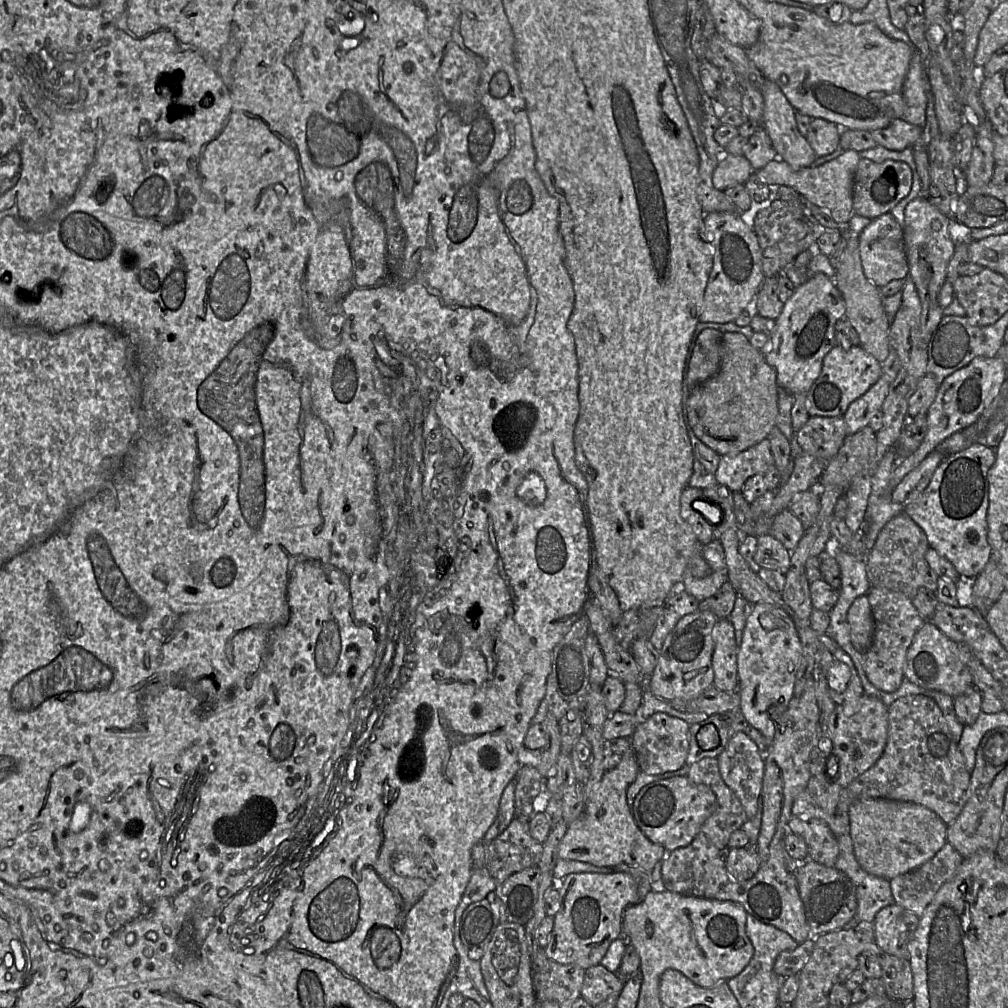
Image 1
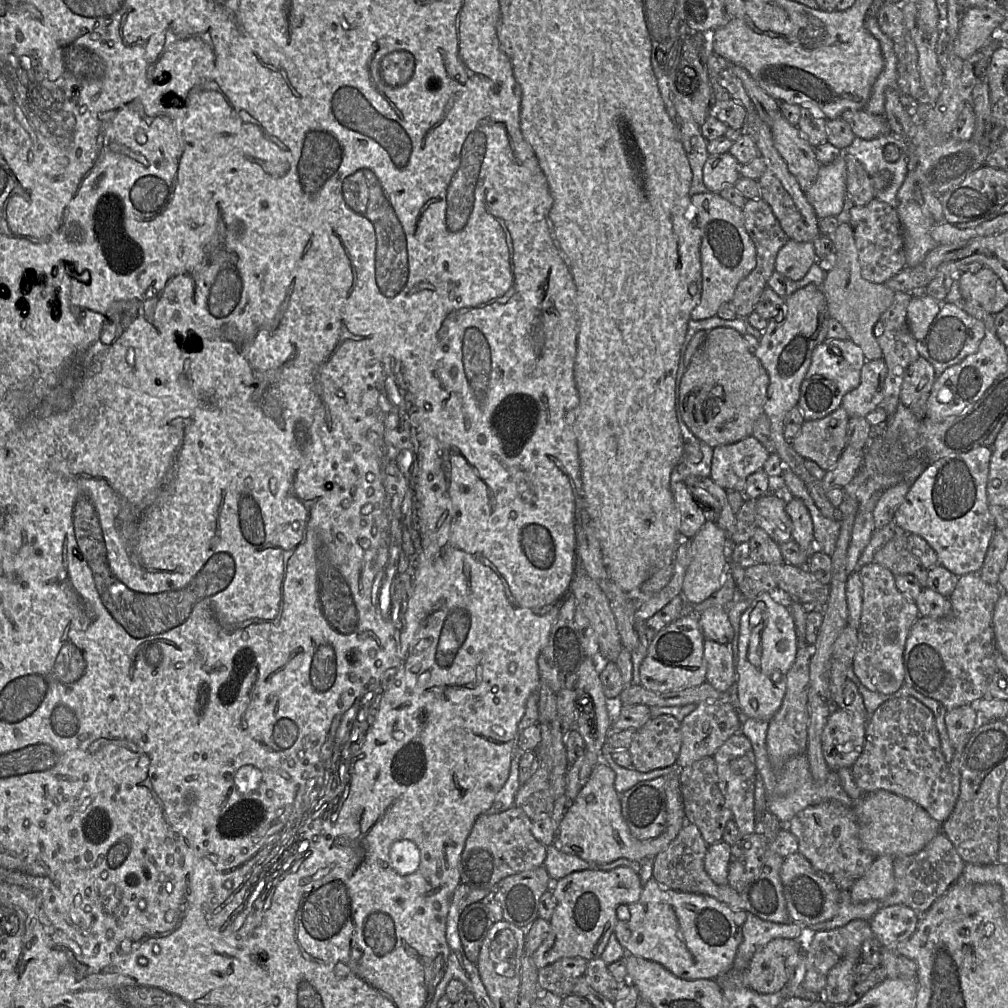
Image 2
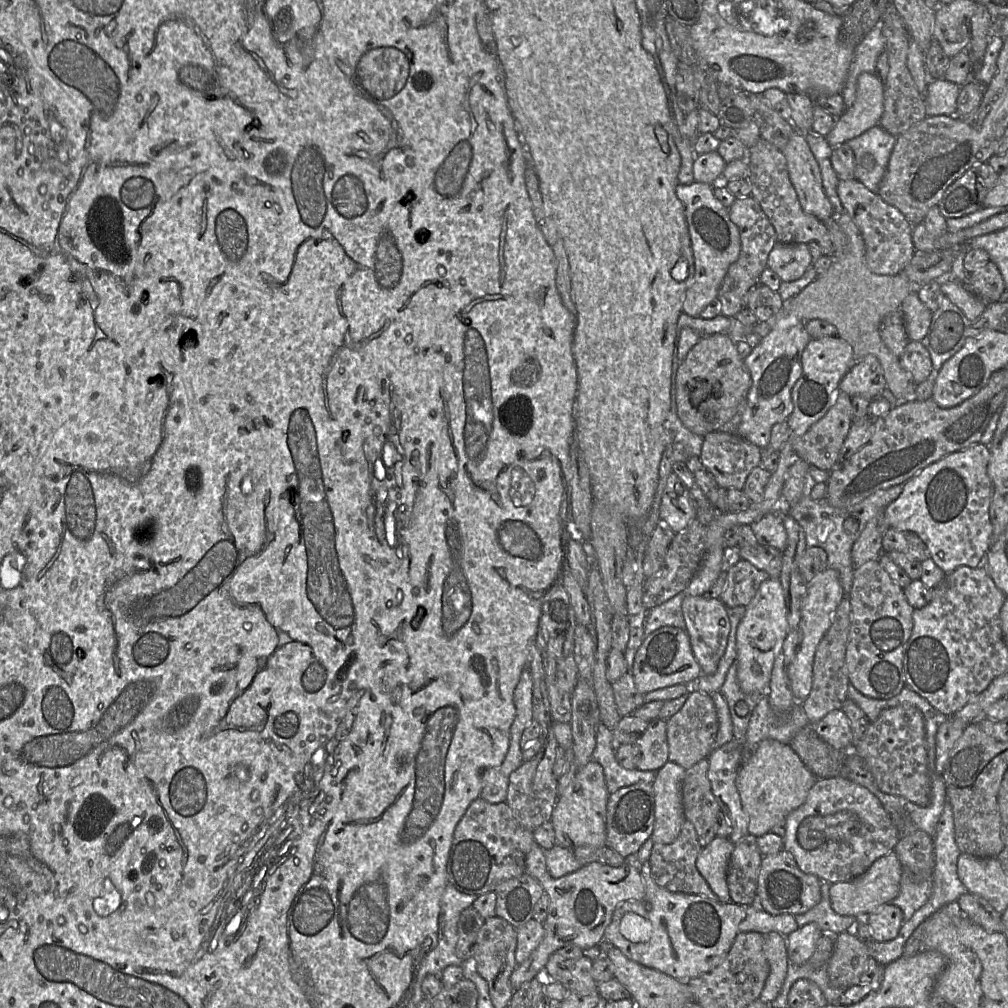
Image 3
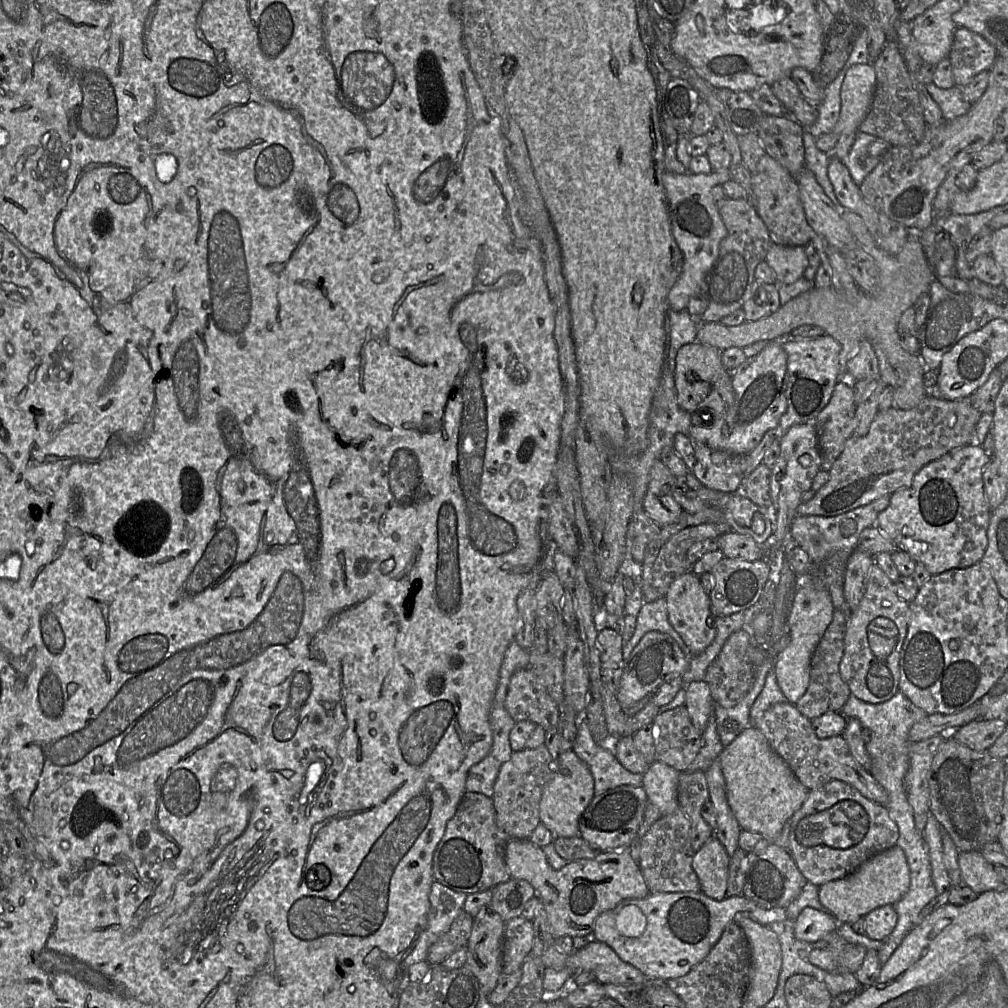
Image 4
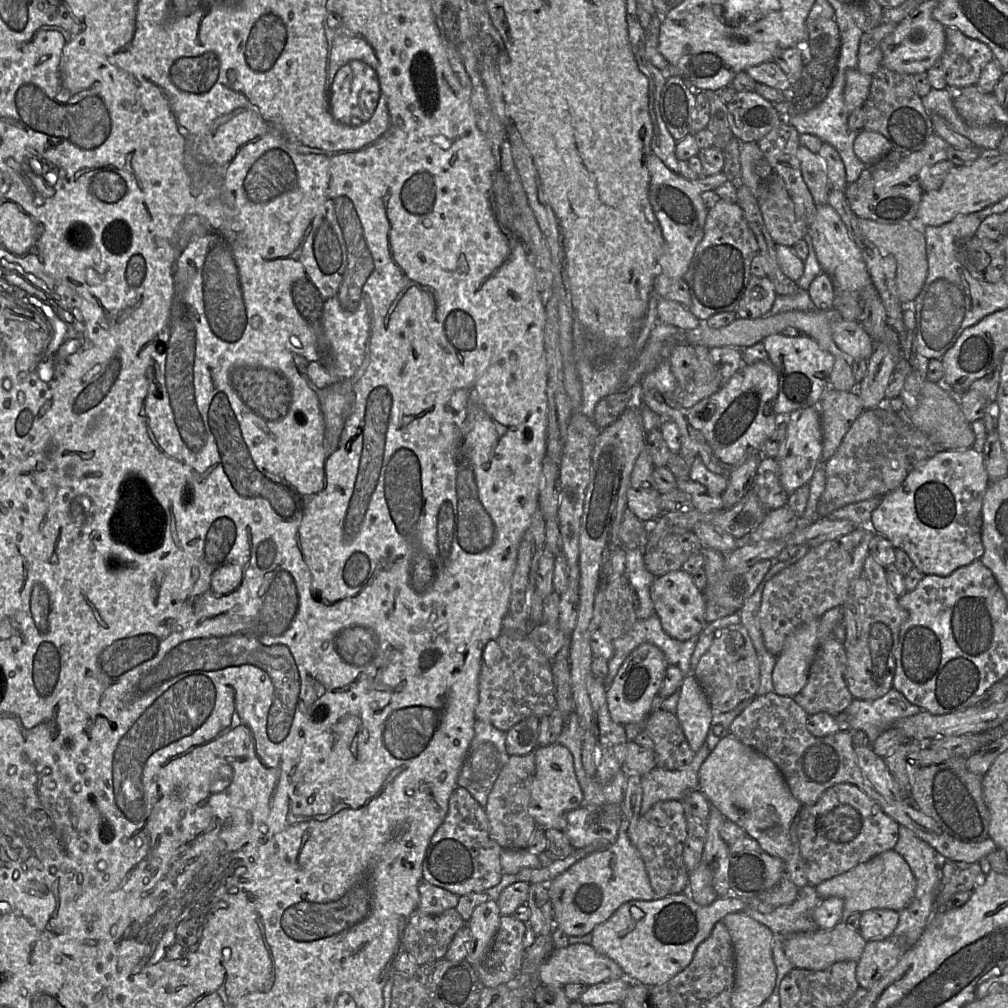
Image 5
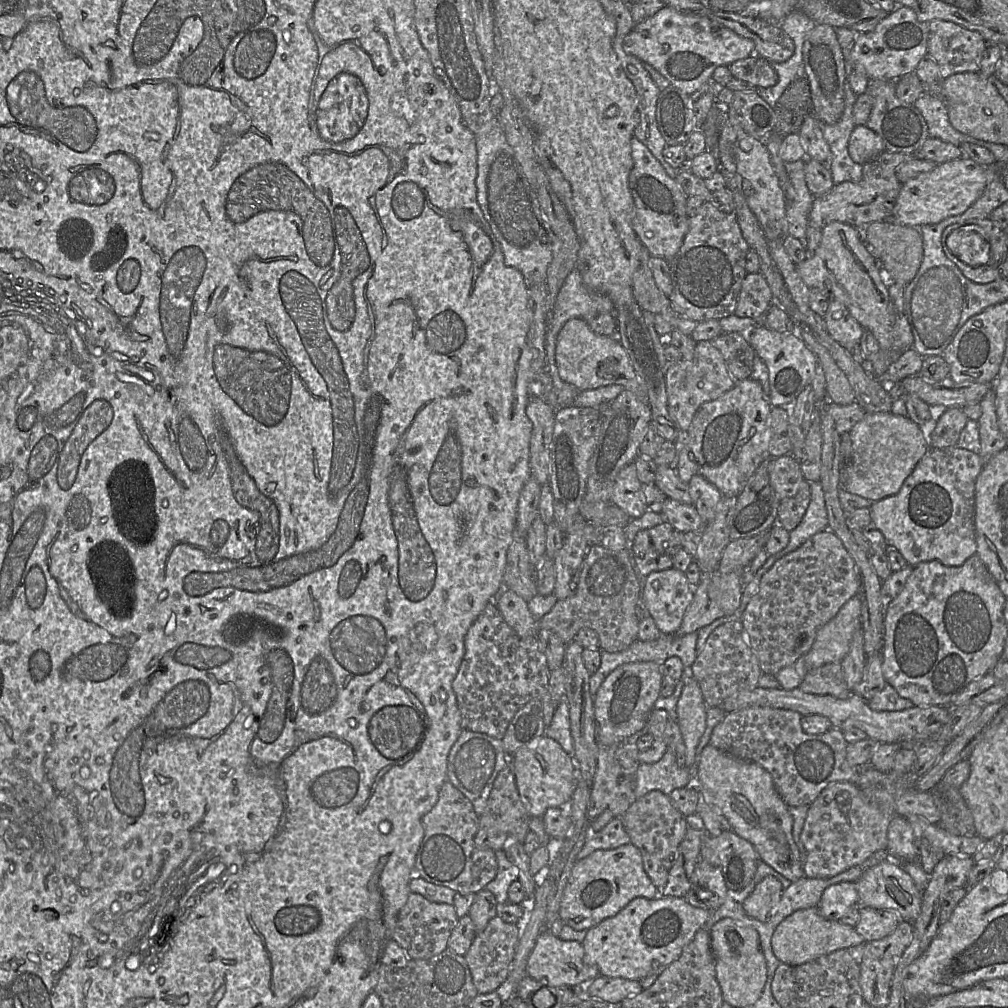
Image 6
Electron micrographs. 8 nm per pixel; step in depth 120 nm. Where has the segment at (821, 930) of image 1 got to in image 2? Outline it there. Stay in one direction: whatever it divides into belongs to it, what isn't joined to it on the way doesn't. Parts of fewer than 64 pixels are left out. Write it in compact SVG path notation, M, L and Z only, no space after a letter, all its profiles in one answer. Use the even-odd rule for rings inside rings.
M800 853L784 857L780 870L783 893L788 914L792 921L802 927L812 926L833 918L838 910L840 890L831 876L817 871Z

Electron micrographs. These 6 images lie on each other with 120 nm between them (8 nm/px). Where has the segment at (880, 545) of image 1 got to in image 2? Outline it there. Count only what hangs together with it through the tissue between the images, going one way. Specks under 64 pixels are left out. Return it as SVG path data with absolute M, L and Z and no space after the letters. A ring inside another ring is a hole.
M903 530L890 539L880 550L878 550L873 562L887 568L894 576L912 575L921 587L927 587L928 570L921 561L908 549L907 536Z

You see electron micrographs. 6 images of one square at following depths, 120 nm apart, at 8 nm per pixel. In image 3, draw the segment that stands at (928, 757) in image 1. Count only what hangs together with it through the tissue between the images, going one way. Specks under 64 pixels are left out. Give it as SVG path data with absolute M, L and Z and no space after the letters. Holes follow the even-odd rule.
M903 704L881 711L875 721L869 722L861 740L851 751L865 761L882 792L902 796L918 806L927 806L931 799L931 776L927 767L925 736L922 712Z

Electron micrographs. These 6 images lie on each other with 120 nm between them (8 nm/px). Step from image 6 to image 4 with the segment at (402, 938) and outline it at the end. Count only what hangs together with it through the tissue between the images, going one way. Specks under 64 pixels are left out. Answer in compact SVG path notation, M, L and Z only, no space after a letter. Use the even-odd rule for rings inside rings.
M462 910L452 922L450 929L442 934L428 949L429 965L441 964L454 951L467 947L474 918Z

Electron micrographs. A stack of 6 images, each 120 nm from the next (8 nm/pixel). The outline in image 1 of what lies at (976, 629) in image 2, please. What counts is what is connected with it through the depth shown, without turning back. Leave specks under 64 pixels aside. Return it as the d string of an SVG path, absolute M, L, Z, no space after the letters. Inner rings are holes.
M925 621L908 648L904 677L919 687L939 691L955 698L975 688L968 667L972 658L975 657L966 645L949 639L930 621Z

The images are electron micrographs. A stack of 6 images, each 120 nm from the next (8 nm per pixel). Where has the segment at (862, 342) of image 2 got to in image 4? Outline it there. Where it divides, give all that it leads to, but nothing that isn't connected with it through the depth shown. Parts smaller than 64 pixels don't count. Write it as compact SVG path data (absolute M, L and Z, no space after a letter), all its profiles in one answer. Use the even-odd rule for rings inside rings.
M841 209L839 213L848 224L856 241L874 259L879 268L879 284L876 294L869 295L861 292L855 296L856 302L848 302L832 286L813 287L780 306L770 316L757 321L745 321L737 326L726 326L721 322L702 322L698 327L696 341L723 351L731 347L744 348L758 341L784 340L789 337L792 330L802 325L819 326L841 345L839 380L849 379L847 363L857 352L862 340L868 340L871 344L880 343L889 362L898 370L901 378L901 386L894 388L892 407L902 410L912 409L928 394L923 384L926 368L920 354L911 354L902 348L899 341L898 322L902 313L912 307L922 293L928 292L934 272L917 233L909 231L900 252L890 255L878 247L861 216L848 209Z

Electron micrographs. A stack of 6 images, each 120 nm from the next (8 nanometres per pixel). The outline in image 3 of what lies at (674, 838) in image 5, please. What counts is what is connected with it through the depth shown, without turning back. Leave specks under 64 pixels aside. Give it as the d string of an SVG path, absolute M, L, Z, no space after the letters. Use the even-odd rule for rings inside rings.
M685 819L675 841L669 844L654 843L652 847L649 863L655 883L670 892L697 894L722 902L696 867L696 859L701 849L694 825Z

